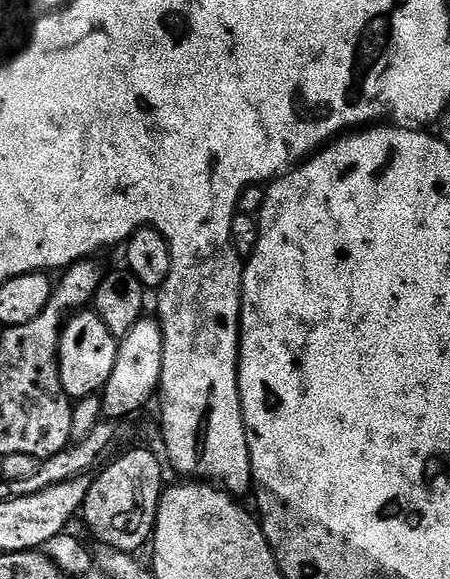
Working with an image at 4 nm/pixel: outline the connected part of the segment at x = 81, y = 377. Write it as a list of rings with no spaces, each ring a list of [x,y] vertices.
[[[80,311],[63,326],[59,337],[59,374],[61,387],[65,387],[67,396],[72,399],[93,397],[102,394],[109,375],[113,375],[113,363],[117,363],[119,342],[101,323],[94,311]]]

